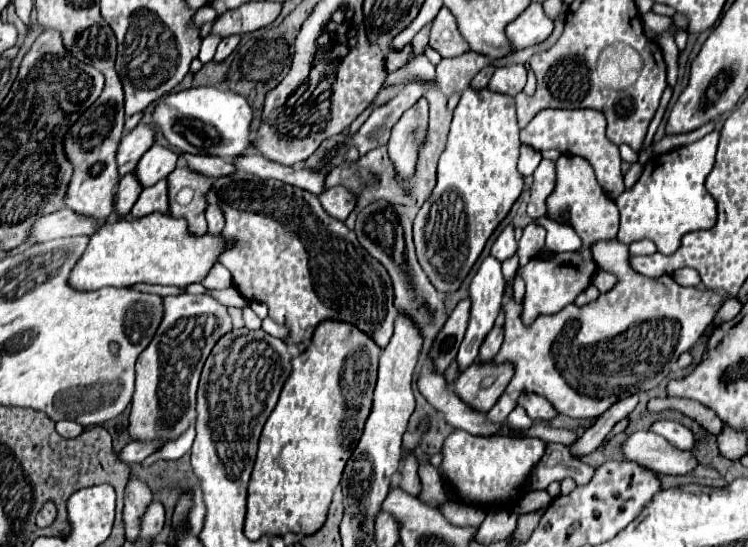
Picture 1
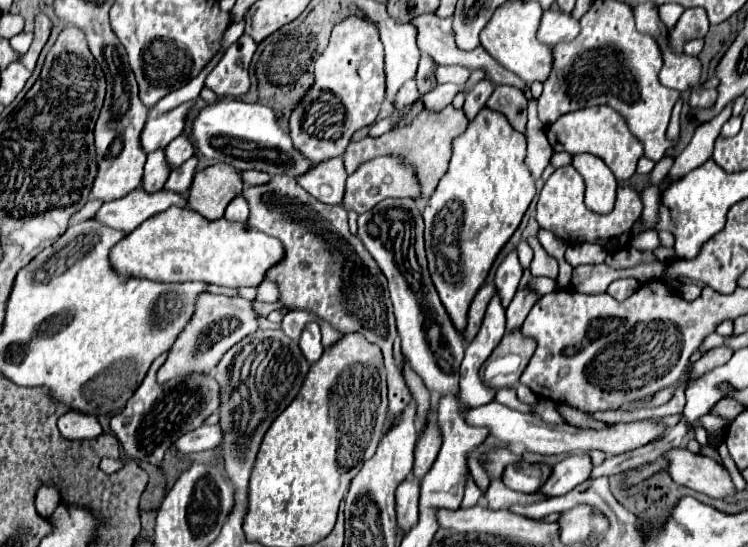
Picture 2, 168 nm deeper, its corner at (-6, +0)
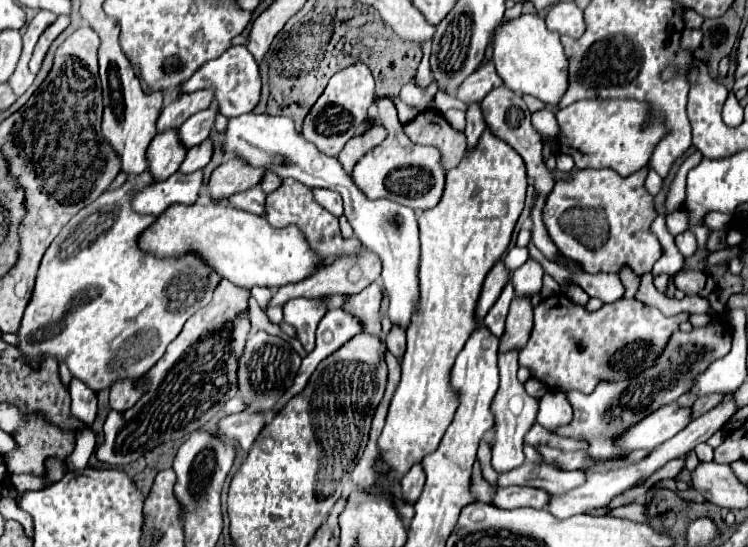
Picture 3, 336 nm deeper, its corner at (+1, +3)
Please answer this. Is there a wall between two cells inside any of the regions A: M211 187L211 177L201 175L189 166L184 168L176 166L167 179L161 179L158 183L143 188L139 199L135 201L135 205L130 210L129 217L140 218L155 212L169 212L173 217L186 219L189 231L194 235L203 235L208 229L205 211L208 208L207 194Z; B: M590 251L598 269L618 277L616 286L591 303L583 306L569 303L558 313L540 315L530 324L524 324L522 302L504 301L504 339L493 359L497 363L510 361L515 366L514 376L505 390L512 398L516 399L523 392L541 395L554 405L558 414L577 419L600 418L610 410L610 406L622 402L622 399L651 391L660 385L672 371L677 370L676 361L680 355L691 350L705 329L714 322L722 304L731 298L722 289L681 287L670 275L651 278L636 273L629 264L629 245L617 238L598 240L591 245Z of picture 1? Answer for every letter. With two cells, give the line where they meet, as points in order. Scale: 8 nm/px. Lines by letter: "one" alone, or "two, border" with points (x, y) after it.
A: two, border (167, 179), (168, 195), (169, 211)
B: one

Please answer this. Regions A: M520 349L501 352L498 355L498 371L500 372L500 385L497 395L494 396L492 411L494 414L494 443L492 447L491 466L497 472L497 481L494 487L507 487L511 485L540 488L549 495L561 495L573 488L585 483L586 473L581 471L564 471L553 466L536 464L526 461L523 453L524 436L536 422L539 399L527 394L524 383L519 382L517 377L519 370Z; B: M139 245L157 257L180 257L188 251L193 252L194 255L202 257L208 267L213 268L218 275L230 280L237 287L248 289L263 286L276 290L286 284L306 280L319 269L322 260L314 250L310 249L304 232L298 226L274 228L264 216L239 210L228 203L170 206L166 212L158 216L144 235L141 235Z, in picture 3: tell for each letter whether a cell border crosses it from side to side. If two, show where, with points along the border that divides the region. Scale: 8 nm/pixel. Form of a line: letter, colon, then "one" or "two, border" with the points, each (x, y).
A: two, border (525, 460), (516, 468), (497, 474)
B: one

